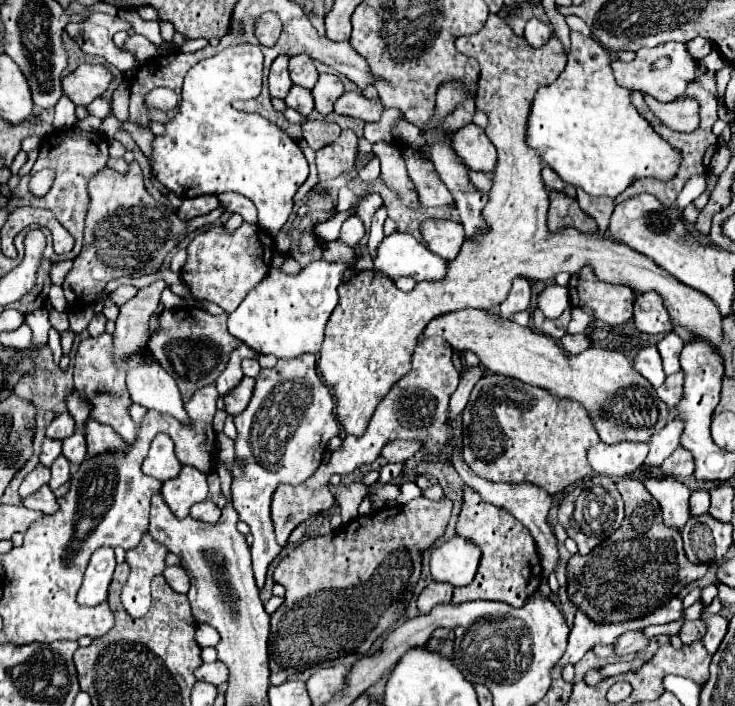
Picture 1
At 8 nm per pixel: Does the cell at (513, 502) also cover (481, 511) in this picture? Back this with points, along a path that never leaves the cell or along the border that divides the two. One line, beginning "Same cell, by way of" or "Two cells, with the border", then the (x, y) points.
Two cells, with the border (465, 485), (468, 485), (473, 491), (480, 494), (484, 502), (507, 510), (514, 518), (517, 518), (526, 526), (534, 537), (538, 551)

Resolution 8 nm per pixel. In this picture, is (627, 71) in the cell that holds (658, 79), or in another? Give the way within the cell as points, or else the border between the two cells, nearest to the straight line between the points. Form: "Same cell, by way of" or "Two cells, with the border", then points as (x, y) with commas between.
Same cell, by way of (641, 80)

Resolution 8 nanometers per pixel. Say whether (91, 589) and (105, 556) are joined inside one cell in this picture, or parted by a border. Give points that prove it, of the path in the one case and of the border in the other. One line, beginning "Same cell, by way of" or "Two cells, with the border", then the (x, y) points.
Same cell, by way of (107, 572), (110, 563)

